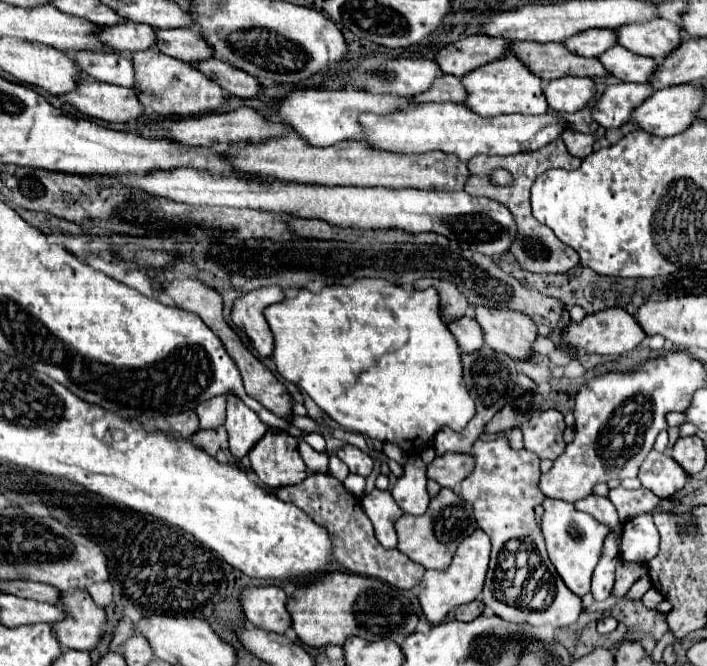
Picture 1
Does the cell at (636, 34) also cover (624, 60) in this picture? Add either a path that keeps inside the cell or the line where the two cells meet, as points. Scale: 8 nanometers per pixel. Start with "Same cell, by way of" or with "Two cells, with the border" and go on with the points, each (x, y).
Two cells, with the border (617, 45), (622, 46), (623, 48), (627, 48), (627, 50), (630, 50), (635, 54), (640, 54), (641, 56), (646, 56), (658, 61)

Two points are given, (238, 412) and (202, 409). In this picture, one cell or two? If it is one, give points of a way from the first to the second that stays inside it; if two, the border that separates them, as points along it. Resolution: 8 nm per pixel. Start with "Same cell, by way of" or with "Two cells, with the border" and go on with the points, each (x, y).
Two cells, with the border (224, 426), (226, 422), (226, 409), (228, 402), (226, 395)

